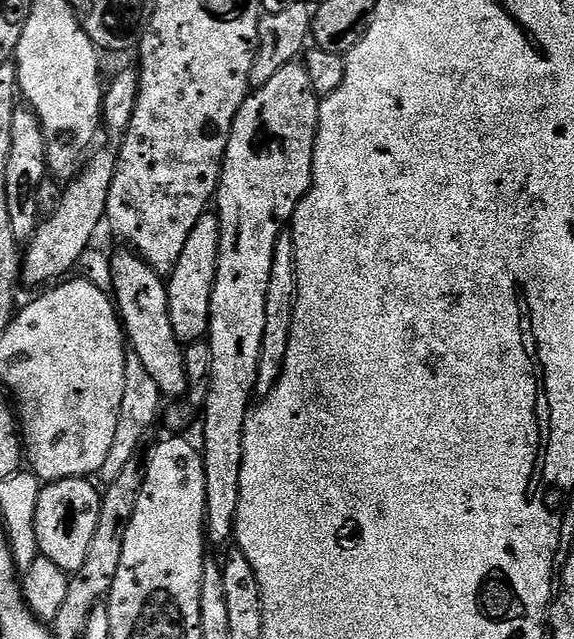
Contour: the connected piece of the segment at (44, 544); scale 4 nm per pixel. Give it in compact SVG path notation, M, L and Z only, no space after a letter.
M91 478L59 479L44 483L38 497L38 509L34 515L40 554L54 561L58 569L69 573L82 569L86 555L90 553L90 541L94 541L94 529L98 529L101 492L96 491Z

